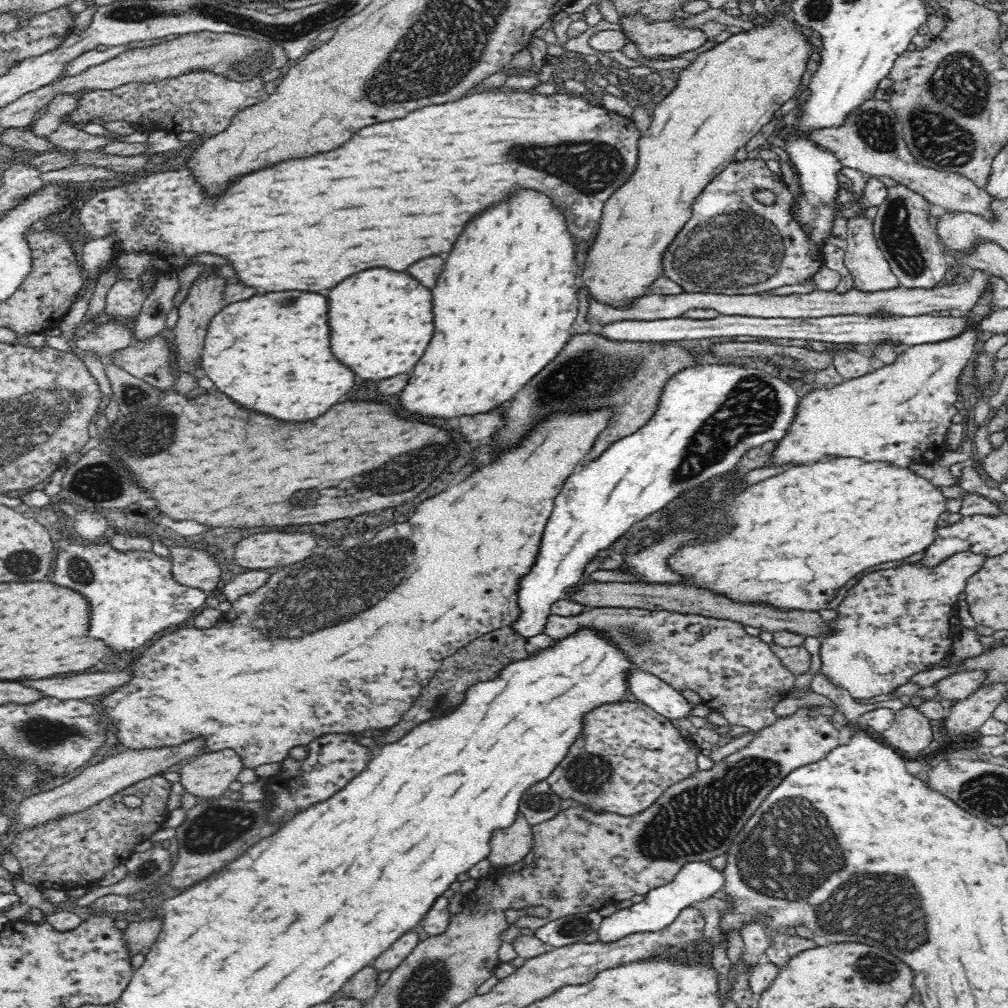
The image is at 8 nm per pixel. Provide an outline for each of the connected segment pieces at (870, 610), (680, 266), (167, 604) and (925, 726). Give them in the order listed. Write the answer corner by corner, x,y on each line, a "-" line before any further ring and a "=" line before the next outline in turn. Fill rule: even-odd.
966,551
952,554
936,566
915,562
866,574
838,605
837,618
833,620
828,636
820,638
822,675
832,680
836,687
848,691
855,700
870,699
894,692
907,684
914,674
920,674
947,658
952,641
961,629
956,613
957,596
965,591
968,578
980,570
984,560
986,555
=
751,155
749,159
743,161
732,161
726,168
714,177
714,180
710,184
706,185
706,188
702,191
699,197
696,198
696,202
692,204
692,218
688,220
688,224
682,228
682,232
676,236
676,240
670,244
668,252
664,254
664,272
666,272
666,277
673,280
676,284
679,284
683,291
686,292
703,292
703,293
714,293
714,294
756,294
762,291
774,290
774,288
780,288
780,286
788,286
788,284
800,284
806,282
806,280
812,278
813,274
816,274
822,266
825,265
824,253
822,248
816,246
811,240
809,240
806,231
802,229
802,225
792,217
792,206
796,204
796,198
792,195
792,192
788,190
786,184
781,180
780,175
772,172
768,169
766,161
759,158
756,155
-
758,190
771,190
776,195
776,202
770,204
770,206
765,206
758,202
755,195
=
58,535
55,541
60,560
54,566
52,582
88,598
92,604
88,636
104,640
114,650
132,651
150,644
155,640
154,634
182,624
207,599
209,592
178,583
172,575
171,557
158,556
153,551
120,552
108,541
90,543
70,535
=
906,706
895,712
894,720
882,738
895,748
904,752
918,752
935,739
935,727
930,718
924,716
919,708

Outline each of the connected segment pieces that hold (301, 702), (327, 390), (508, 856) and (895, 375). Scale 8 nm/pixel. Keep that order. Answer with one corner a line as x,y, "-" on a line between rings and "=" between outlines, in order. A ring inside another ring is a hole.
610,408
592,410
592,412
576,412
576,414
564,414
558,412
558,418
548,418
542,424
534,426
534,432
530,432
522,442
520,450
506,450
498,456
494,466
482,466
474,470
470,476
466,476
462,482
450,486
448,490
420,502
416,506
416,512
410,516
408,522
390,526
380,530
372,540
364,542
360,550
328,550
328,554
310,556
303,561
290,566
278,567
268,580
254,592
238,597
228,612
218,619
218,622
210,628
196,628
186,626
170,632
155,640
147,650
131,664
131,672
134,673
132,680
124,684
120,690
114,690
112,694
102,696
100,702
102,711
108,715
110,724
116,728
114,736
120,741
122,748
128,749
156,749
161,747
176,746
184,744
190,738
202,736
206,740
208,750
217,752
225,749
234,750
244,768
256,768
261,764
280,763
289,756
289,751
297,746
308,746
316,738
328,734
354,734
362,733
368,729
382,729
394,726
409,711
412,702
416,702
422,688
427,686
434,676
434,672
440,668
442,660
452,656
458,648
464,648
470,640
474,640
483,634
493,630
508,627
520,614
517,603
519,589
519,578
523,577
536,562
543,532
550,518
554,498
560,494
566,478
574,472
576,464
586,456
586,452
594,446
598,434
608,426
608,418
612,416
-
390,540
406,540
412,546
404,548
402,544
388,544
=
270,292
226,306
212,318
202,352
202,368
214,384
248,410
270,414
278,420
312,420
326,414
354,388
354,374
330,350
328,298
312,292
=
522,813
508,828
492,832
491,852
487,859
491,866
507,867
520,862
532,848
534,842
531,824
=
964,330
960,336
954,336
948,340
942,340
942,342
933,342
926,344
918,344
904,349
892,364
885,364
880,368
877,368
874,372
865,374
864,376
844,381
842,384
837,384
830,388
830,390
814,389
810,391
806,396
802,395
799,398
798,406
796,406
796,416
792,420
790,428
788,428
788,434
784,434
784,438
780,438
773,450
769,452
769,459
767,460
768,468
774,466
781,466
790,462
795,463
795,466
811,465
820,462
820,459
832,454
836,457
854,457
866,460
866,462
890,462
890,464
896,464
896,466
902,466
902,468
908,468
912,463
914,464
928,464
928,462
936,461
936,457
940,456
946,448
946,432
948,427
952,423
954,416
957,414
957,409
954,407
956,402
956,384
958,384
958,376
962,374
964,366
970,360
970,357
974,354
976,338
979,332
977,330

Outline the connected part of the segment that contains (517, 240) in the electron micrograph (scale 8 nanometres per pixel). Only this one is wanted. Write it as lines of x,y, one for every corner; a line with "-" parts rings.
516,190
516,194
510,200
514,200
514,202
504,200
500,204
494,204
488,210
484,210
484,214
478,214
476,218
472,218
472,222
468,222
468,226
462,230
460,238
456,240
456,246
448,254
448,258
444,262
444,270
442,270
436,286
432,288
436,332
434,332
432,342
428,344
428,350
416,364
416,368
408,380
408,386
400,394
402,408
408,414
414,414
416,418
456,418
456,416
464,416
464,414
479,415
491,411
496,406
504,404
506,400
510,400
524,386
524,382
532,380
546,364
550,364
560,354
564,344
570,340
570,326
574,324
574,318
578,314
578,296
576,296
578,266
576,266
576,246
574,246
572,234
568,234
566,218
560,210
556,210
552,206
552,200
548,196
544,196
536,190

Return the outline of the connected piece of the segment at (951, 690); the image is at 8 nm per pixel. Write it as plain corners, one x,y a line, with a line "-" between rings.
972,670
972,672
960,671
958,674
952,674
948,678
942,678
936,682
938,690
938,700
964,700
979,690
986,680
986,673
981,670

